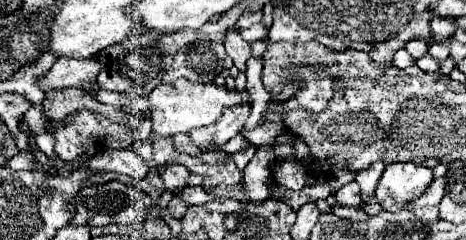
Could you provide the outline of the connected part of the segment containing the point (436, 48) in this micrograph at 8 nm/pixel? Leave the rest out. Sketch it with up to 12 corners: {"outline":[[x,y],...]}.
{"outline":[[447,40],[431,44],[431,52],[439,62],[449,56]]}

